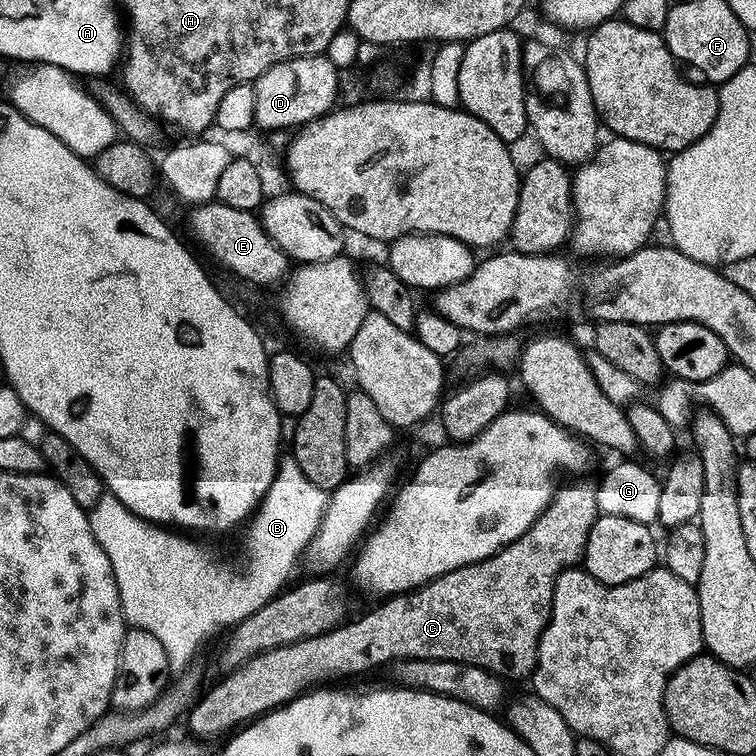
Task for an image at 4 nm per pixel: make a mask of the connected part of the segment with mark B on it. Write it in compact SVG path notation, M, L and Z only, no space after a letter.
M281 455L274 482L270 482L270 490L247 521L248 533L244 536L244 552L248 555L248 569L240 573L227 568L222 561L215 560L211 550L196 541L199 539L181 534L171 527L144 520L111 494L98 498L98 502L88 512L88 521L94 538L98 538L98 546L102 546L102 550L106 550L106 558L110 558L125 621L131 627L146 630L146 634L154 634L154 638L158 638L158 642L162 642L166 650L169 669L180 674L193 667L192 659L195 658L196 651L219 628L227 629L239 624L268 603L293 579L292 567L299 556L303 557L307 553L308 544L320 529L324 511L328 506L328 497L329 493L314 486L314 482L310 482L310 478L302 474L302 466L298 466L292 455Z

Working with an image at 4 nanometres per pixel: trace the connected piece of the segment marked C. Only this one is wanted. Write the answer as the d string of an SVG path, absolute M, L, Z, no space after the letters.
M591 483L572 484L569 488L557 487L555 496L534 522L534 526L530 526L526 534L522 534L490 558L439 576L419 590L385 599L377 608L370 609L357 620L349 619L322 635L262 652L223 673L224 676L189 709L186 716L191 730L189 733L197 739L207 740L206 738L212 738L223 730L232 726L239 727L273 708L281 707L313 686L335 681L332 680L334 678L356 676L359 672L368 672L371 668L378 667L379 664L391 665L410 658L466 662L509 681L520 680L523 676L524 679L531 677L536 668L540 636L544 633L544 627L548 625L552 613L556 580L564 569L575 568L583 561L588 535L597 515L596 489Z

